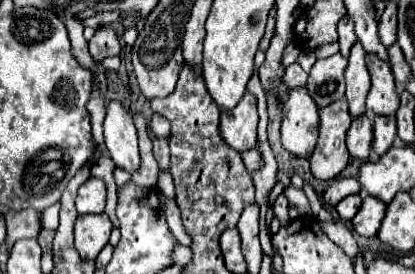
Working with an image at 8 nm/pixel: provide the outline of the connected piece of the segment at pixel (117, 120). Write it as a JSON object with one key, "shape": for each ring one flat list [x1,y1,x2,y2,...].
{"shape":[[119,101,107,103,105,117,105,145,115,165,127,173,135,173,141,167,141,155,137,145,137,129,133,115,121,107]]}

